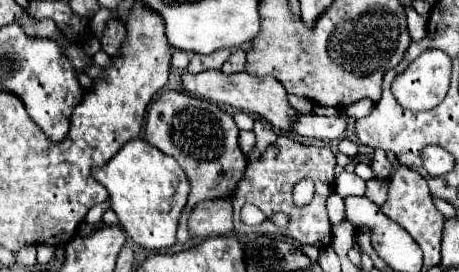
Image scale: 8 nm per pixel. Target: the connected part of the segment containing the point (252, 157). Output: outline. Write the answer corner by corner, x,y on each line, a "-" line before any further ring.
254,121
254,133
256,133
256,145
254,145
254,151
246,155
248,157
248,163
256,161
264,153
264,149
268,145
276,143
276,139
278,139
278,133
266,121

